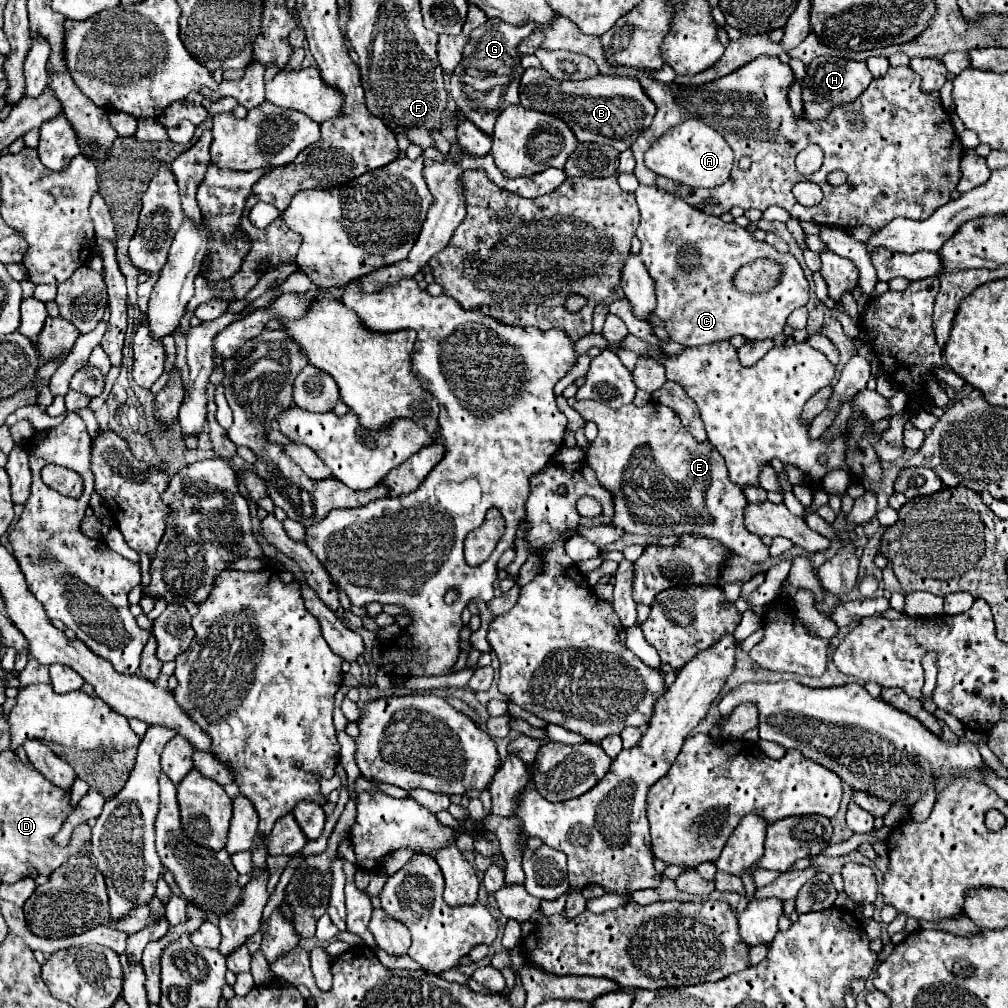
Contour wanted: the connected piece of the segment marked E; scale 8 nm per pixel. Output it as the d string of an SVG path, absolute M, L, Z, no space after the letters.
M580 400L572 406L582 418L588 418L596 422L598 436L586 450L586 460L590 458L590 468L596 470L598 482L614 492L614 520L612 524L630 532L630 534L642 534L642 536L680 536L680 534L702 534L714 540L720 540L726 548L734 550L738 556L748 558L750 562L766 562L770 558L768 546L762 544L760 536L752 534L744 526L744 508L748 504L742 488L728 478L728 470L724 464L724 458L712 448L712 444L704 442L698 444L692 440L692 436L682 426L678 414L660 404L660 402L648 402L644 406L622 406L618 410L608 408L606 404L592 402L592 400Z

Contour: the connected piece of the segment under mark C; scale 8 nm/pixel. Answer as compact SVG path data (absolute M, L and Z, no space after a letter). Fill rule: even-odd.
M638 186L636 202L640 208L640 226L636 230L638 240L642 240L640 258L656 284L656 298L658 306L654 314L666 324L666 330L674 342L684 346L702 346L714 344L720 340L730 340L732 336L740 334L750 340L766 340L780 334L786 326L786 318L800 306L808 302L808 280L792 254L780 254L770 244L758 242L746 228L738 226L736 222L726 224L716 216L708 216L698 208L684 202L680 196L674 196L656 186ZM758 258L774 260L782 266L780 280L770 292L740 292L732 286L732 276L746 264L752 264Z

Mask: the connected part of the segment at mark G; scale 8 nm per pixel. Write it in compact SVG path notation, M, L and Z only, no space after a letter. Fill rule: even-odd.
M490 18L486 24L472 30L470 40L464 48L460 64L452 72L450 80L450 96L454 98L458 110L472 120L482 132L492 134L496 118L506 106L518 104L518 86L520 78L524 74L524 68L520 66L520 54L518 44L524 40L524 30L520 26L512 26L502 22L500 18ZM492 90L500 90L498 98L488 98Z

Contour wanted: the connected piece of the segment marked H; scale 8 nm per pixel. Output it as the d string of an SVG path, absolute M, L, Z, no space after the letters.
M818 56L812 60L812 64L806 70L802 98L804 98L804 112L812 120L820 120L822 116L828 116L828 112L836 106L842 106L846 102L852 102L868 84L872 82L872 74L866 66L866 62L856 60L844 60L834 56Z

